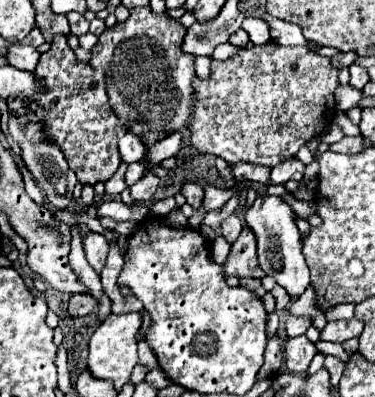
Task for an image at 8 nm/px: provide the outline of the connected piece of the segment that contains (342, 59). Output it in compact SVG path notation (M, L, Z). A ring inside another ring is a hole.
M339 52L337 56L333 56L333 66L337 68L345 68L345 66L351 66L359 56L355 52Z

